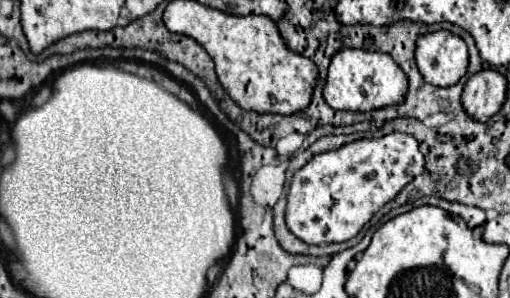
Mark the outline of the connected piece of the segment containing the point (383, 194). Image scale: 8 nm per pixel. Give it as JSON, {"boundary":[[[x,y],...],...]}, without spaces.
{"boundary":[[[406,133],[356,139],[340,149],[318,153],[294,173],[288,191],[286,225],[306,243],[328,245],[348,241],[360,233],[384,203],[392,201],[422,171],[424,155],[418,149],[418,141]]]}

